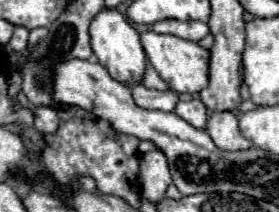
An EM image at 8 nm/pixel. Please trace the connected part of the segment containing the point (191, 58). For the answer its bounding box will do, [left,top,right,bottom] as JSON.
[140,32,208,94]

